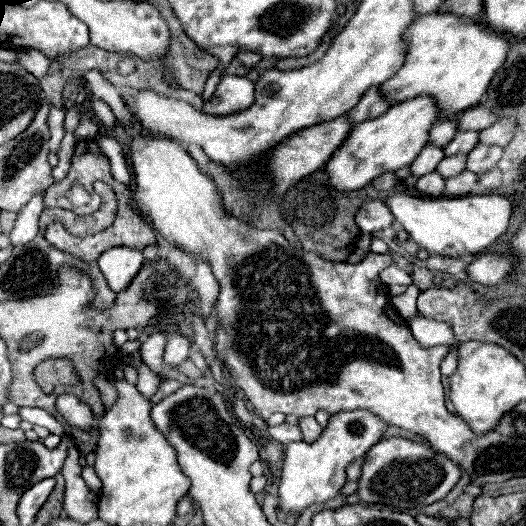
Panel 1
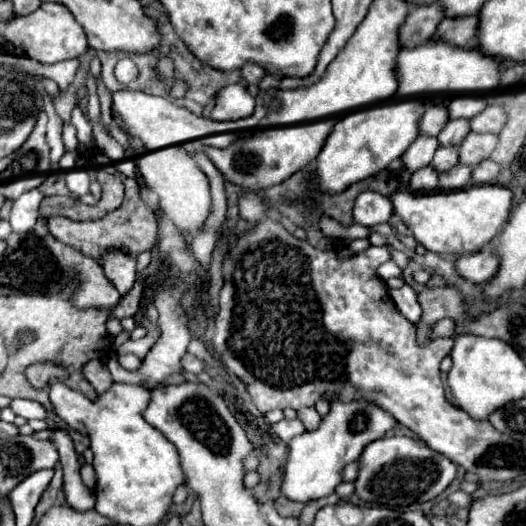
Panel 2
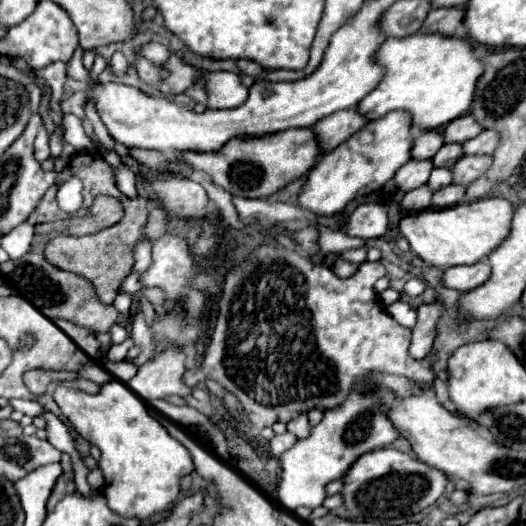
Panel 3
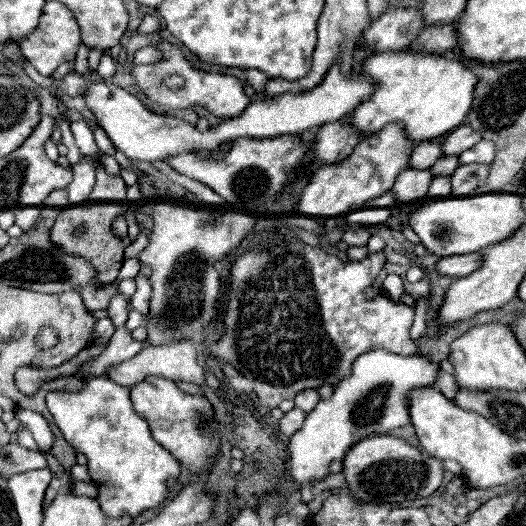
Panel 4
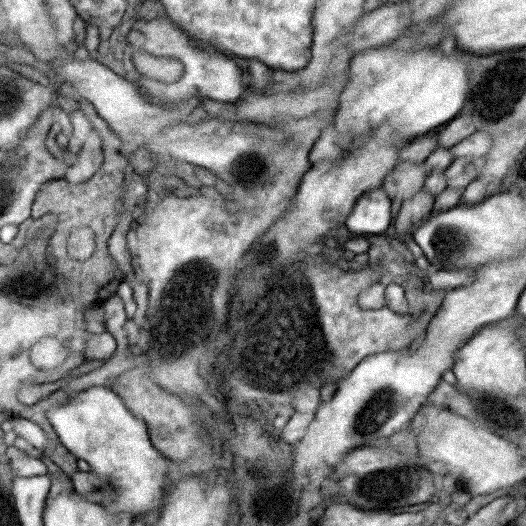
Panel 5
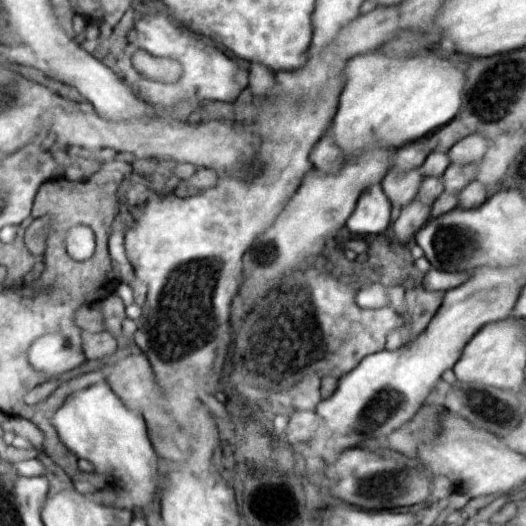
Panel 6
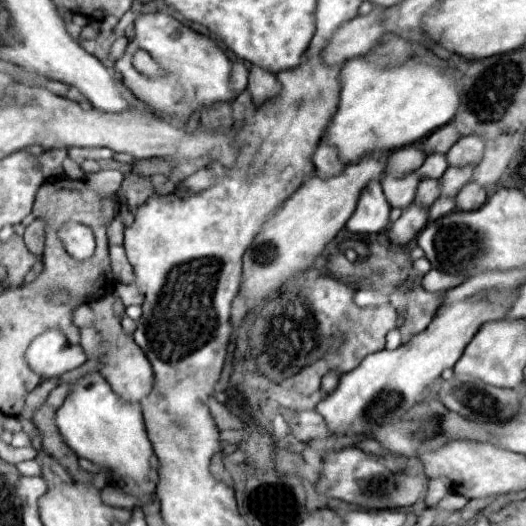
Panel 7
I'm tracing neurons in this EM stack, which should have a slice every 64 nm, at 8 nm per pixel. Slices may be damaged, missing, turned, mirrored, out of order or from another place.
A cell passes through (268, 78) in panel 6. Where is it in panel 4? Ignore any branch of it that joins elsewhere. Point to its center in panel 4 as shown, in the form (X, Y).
(258, 79)

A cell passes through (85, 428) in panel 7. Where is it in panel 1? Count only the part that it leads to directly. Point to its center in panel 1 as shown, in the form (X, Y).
(142, 484)

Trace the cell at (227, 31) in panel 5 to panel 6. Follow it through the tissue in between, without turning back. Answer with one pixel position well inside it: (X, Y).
(260, 6)

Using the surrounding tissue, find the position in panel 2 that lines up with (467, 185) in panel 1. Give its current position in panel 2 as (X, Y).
(465, 175)

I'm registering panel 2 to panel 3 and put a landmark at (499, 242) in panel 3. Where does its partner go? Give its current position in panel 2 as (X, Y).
(501, 233)

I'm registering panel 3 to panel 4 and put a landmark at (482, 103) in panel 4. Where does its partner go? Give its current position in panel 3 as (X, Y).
(479, 94)

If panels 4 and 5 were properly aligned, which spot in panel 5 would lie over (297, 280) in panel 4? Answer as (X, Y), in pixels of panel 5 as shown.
(298, 288)

